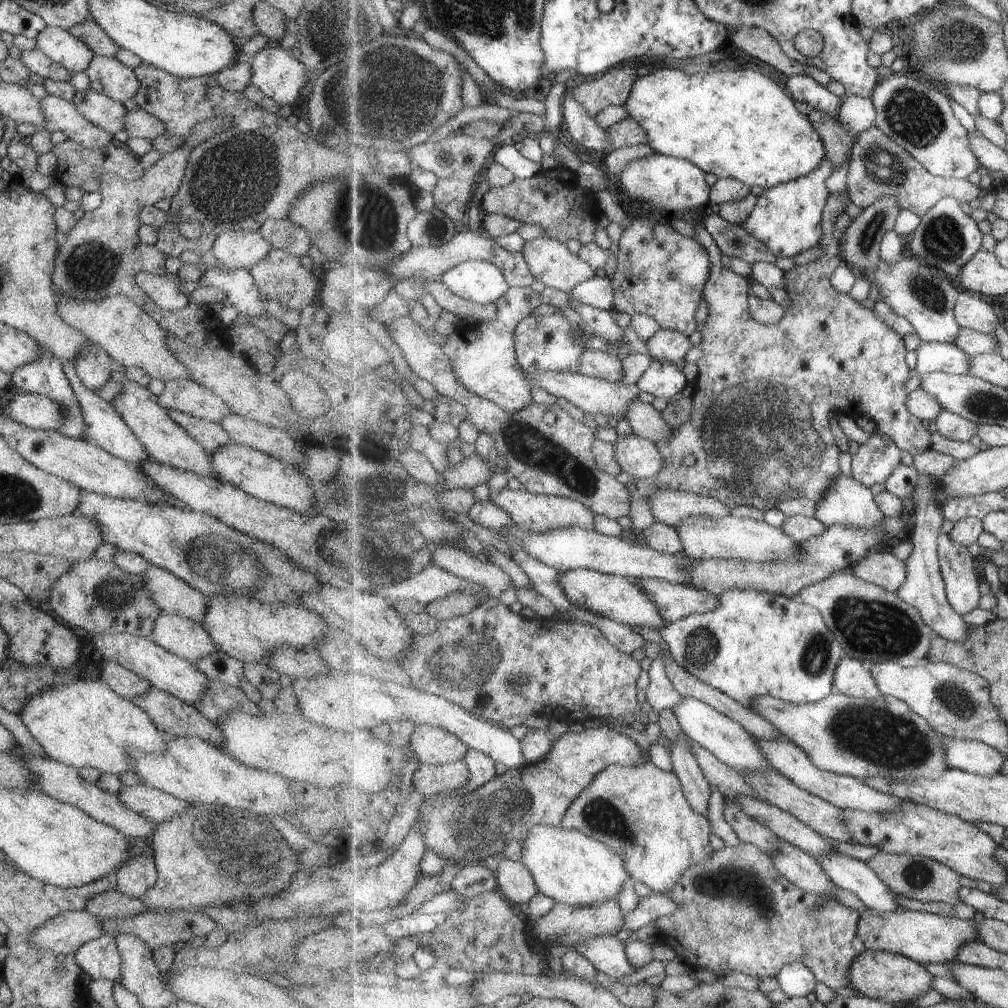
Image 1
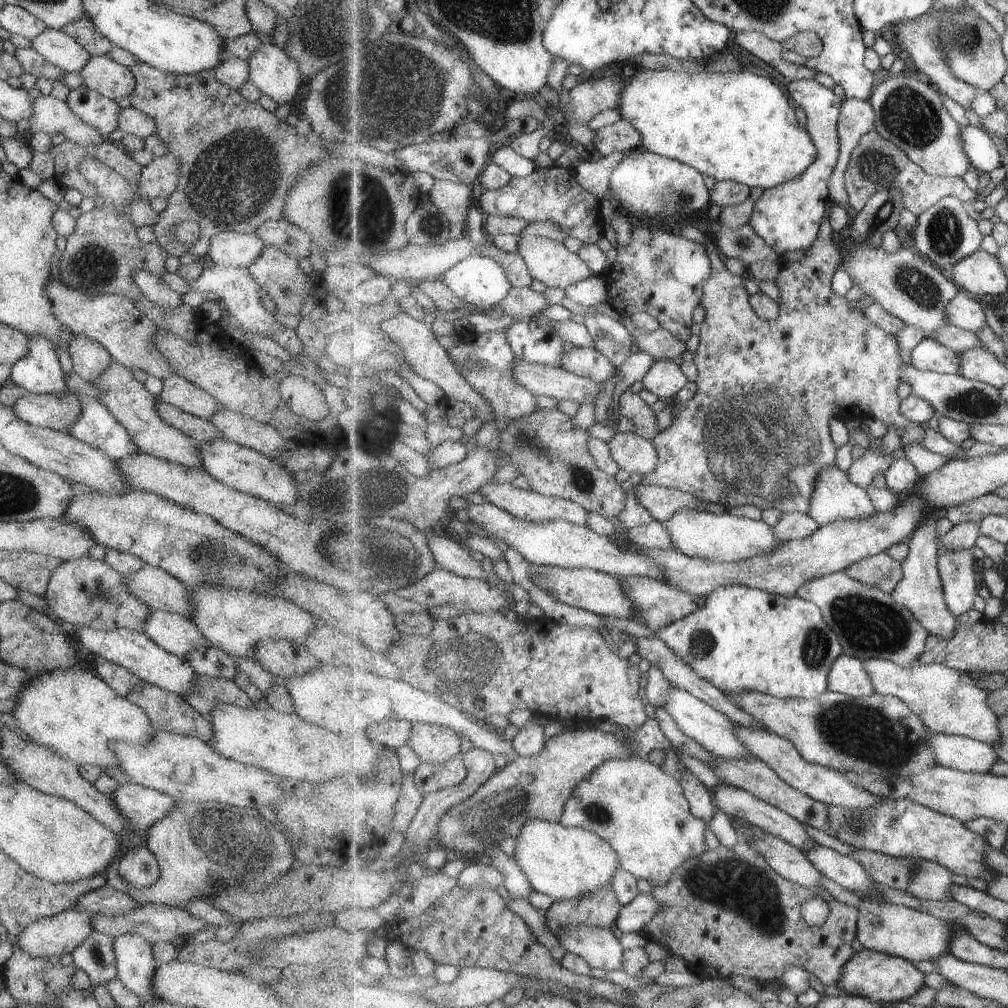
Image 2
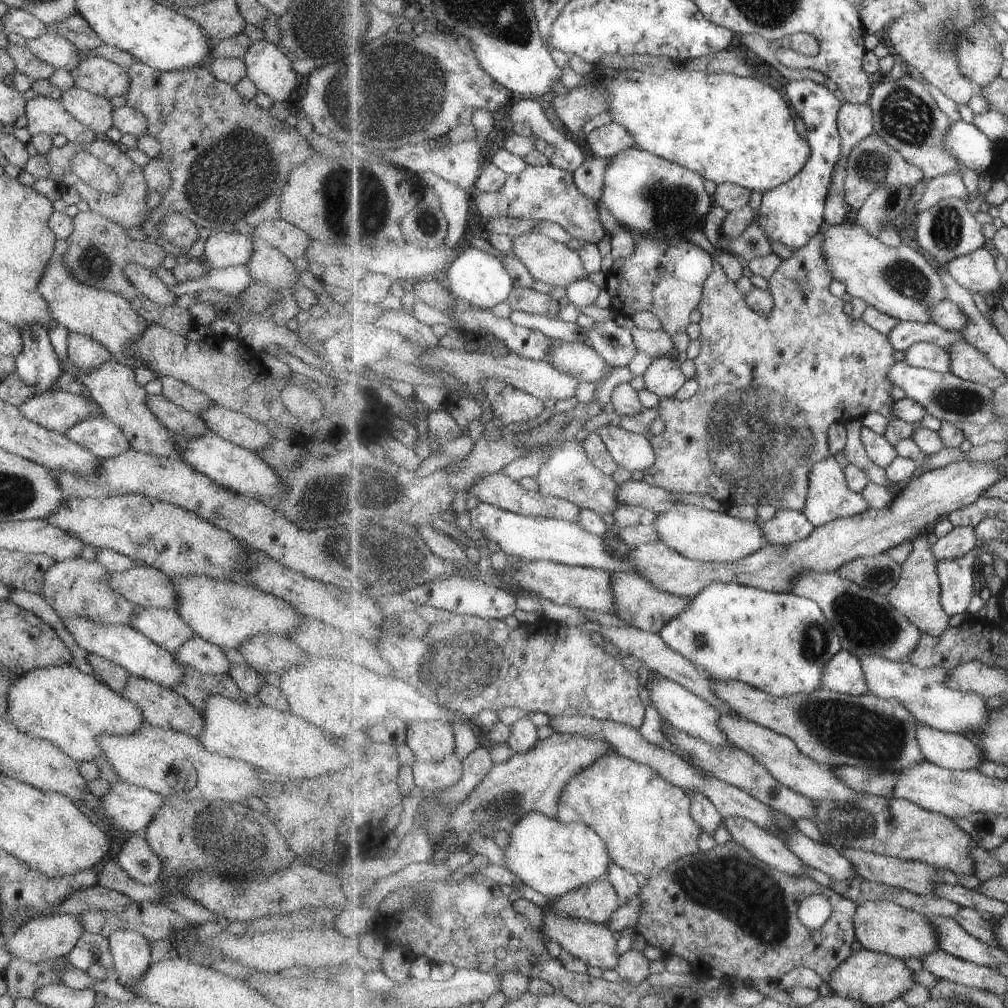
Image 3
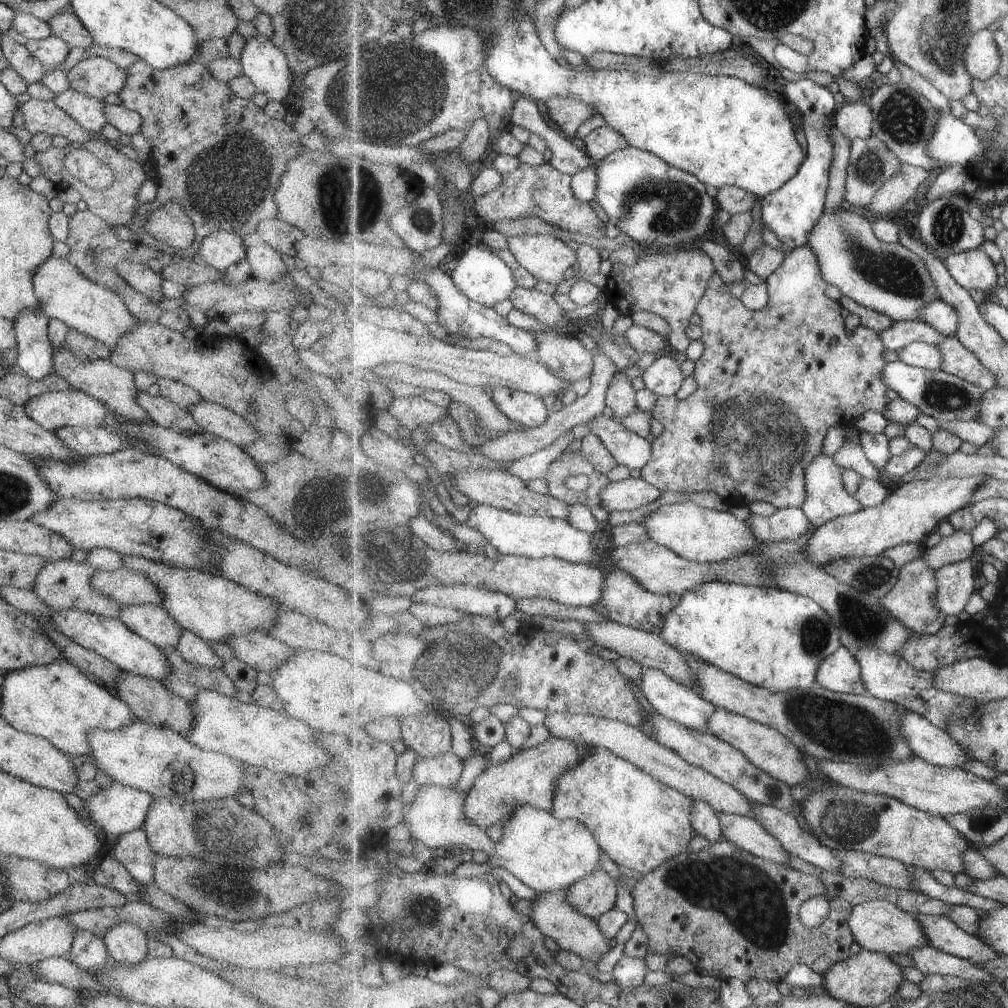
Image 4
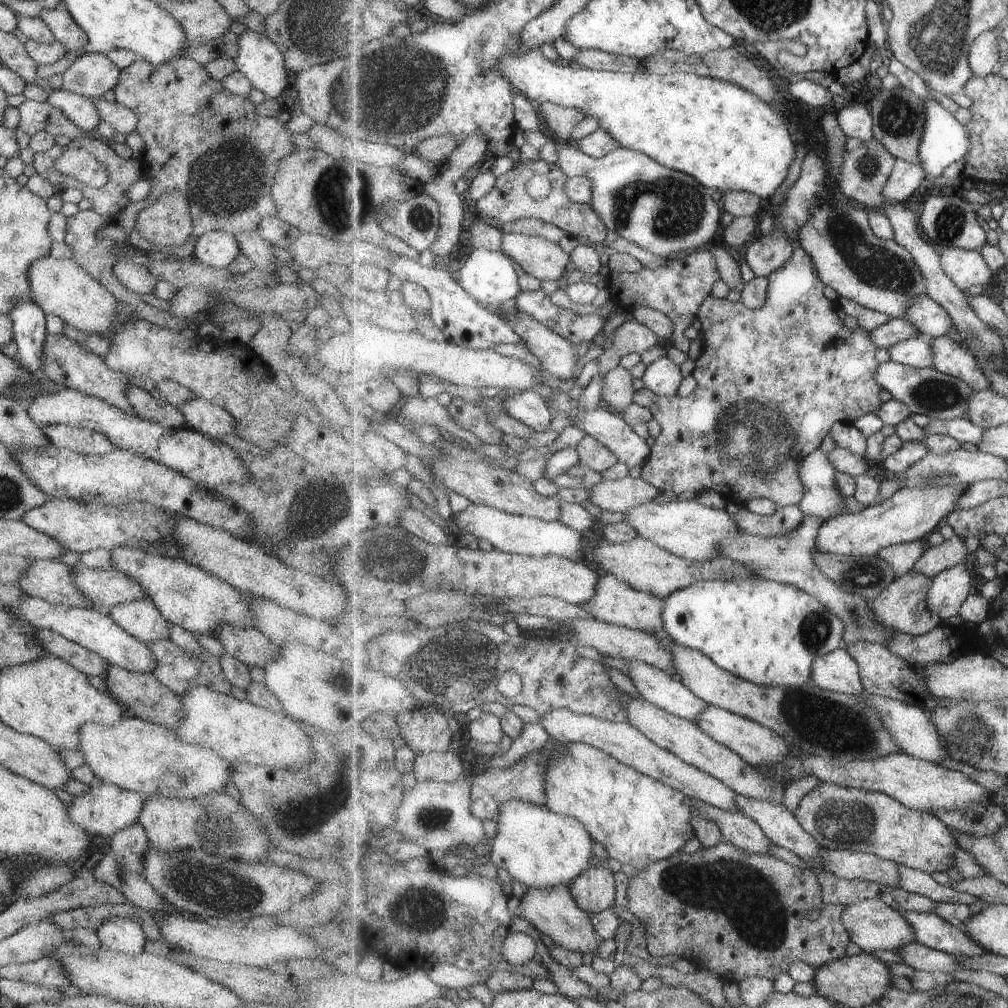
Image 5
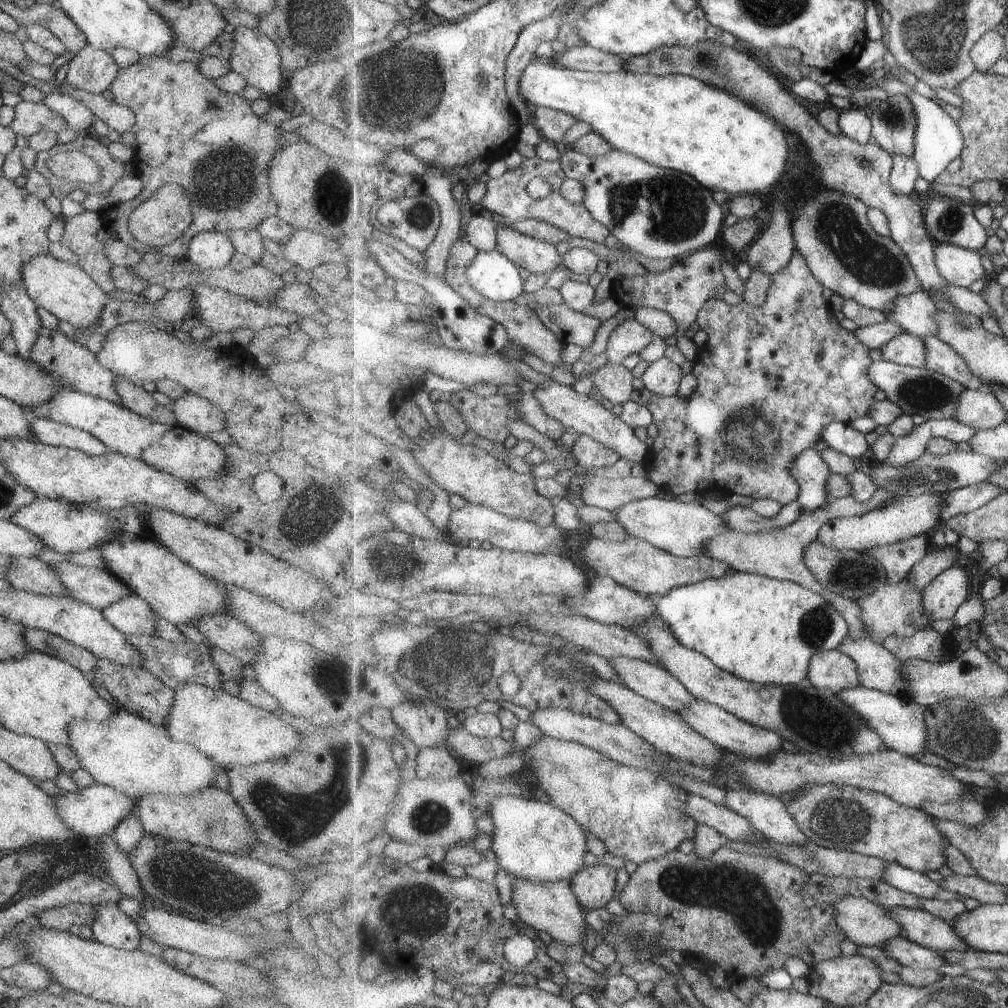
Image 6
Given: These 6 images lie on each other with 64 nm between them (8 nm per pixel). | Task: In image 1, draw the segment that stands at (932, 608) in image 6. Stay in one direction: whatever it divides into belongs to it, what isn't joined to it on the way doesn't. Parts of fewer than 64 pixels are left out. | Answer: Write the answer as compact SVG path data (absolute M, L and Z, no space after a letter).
M941 534L938 541L938 556L942 574L948 590L949 602L961 615L967 614L975 608L980 608L983 594L979 592L979 576L975 570L975 558L969 554L969 548L953 540L948 534Z

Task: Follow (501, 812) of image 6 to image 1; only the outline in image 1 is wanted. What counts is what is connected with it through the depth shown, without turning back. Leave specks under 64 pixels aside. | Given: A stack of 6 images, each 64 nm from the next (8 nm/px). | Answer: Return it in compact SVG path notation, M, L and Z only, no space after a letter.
M539 824L522 844L522 862L531 870L540 893L552 897L556 903L597 908L605 900L617 900L623 882L632 878L617 852L579 830Z

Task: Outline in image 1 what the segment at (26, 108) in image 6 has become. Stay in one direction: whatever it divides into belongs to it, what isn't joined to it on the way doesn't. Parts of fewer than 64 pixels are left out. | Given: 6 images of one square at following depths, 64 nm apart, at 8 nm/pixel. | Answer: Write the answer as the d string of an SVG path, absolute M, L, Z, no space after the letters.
M47 95L41 100L41 110L45 116L42 130L47 133L62 132L68 140L73 140L89 150L105 148L115 142L113 135L86 120L73 102Z

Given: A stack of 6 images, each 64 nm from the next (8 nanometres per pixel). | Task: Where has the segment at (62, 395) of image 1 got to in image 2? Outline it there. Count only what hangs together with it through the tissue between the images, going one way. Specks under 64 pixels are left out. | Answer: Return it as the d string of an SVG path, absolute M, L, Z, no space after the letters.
M29 335L26 345L26 355L11 365L9 381L37 395L69 393L52 342L45 337Z

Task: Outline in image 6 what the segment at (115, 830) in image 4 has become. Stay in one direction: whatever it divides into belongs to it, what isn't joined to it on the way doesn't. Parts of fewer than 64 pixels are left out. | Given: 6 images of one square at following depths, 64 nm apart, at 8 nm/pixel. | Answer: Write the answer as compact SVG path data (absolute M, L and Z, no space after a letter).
M97 783L77 789L77 792L62 791L60 795L51 798L60 819L76 835L76 839L111 834L116 824L120 823L120 820L123 820L124 816L127 816L129 811L132 811L136 806L136 798L127 796L110 786Z

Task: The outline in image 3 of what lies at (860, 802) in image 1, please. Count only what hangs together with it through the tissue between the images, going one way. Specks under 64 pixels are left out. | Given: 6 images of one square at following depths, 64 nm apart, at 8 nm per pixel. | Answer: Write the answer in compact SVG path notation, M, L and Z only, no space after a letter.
M730 714L721 715L720 727L733 746L751 754L753 758L764 764L765 768L768 768L769 772L772 772L772 775L779 782L788 785L789 788L805 795L810 800L820 801L825 799L835 802L843 800L843 802L849 801L852 803L861 794L845 784L836 775L833 768L822 765L801 752L801 749L796 746L796 742L788 736L779 734L777 731L753 722L746 717Z

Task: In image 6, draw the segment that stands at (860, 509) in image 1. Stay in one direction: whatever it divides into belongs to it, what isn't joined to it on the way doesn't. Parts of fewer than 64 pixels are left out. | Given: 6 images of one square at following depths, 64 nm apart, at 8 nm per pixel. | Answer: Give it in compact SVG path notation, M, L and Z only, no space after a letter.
M813 448L801 452L790 471L800 484L799 502L805 512L823 508L829 500L827 479L833 474L822 454Z

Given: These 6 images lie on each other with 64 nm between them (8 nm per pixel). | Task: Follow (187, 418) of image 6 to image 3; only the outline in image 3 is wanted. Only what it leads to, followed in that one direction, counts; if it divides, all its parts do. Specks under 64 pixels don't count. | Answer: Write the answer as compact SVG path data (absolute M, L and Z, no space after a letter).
M211 403L196 414L209 431L248 451L260 451L273 442L270 432L257 421L237 411Z

